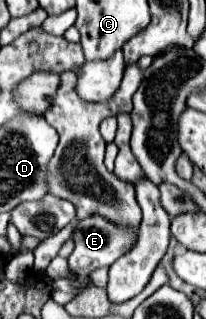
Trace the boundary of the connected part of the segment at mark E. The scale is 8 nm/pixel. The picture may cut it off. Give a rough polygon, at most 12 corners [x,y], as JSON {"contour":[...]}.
{"contour":[[100,216],[78,220],[68,268],[78,278],[132,248],[128,228]]}

